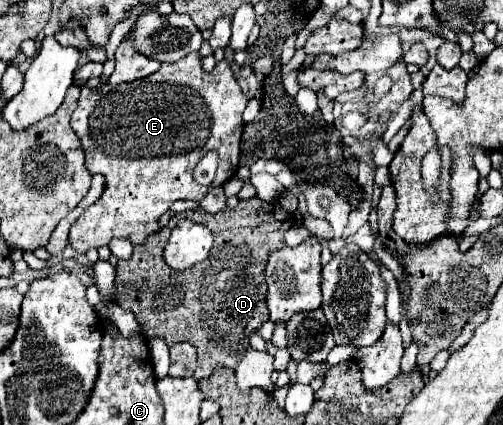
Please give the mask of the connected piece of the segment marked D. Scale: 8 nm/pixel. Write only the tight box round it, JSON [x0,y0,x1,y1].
[115,197,293,381]

